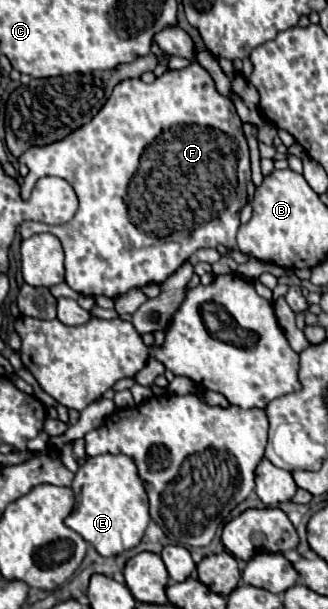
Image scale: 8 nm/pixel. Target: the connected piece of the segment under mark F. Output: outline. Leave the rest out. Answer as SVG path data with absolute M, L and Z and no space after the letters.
M195 61L185 69L165 71L151 85L143 83L141 79L125 79L123 83L119 83L113 89L107 103L101 107L101 111L87 125L79 127L79 131L73 131L71 135L67 135L67 139L61 139L59 143L53 143L53 145L47 145L47 147L27 149L19 157L19 161L29 167L29 175L25 177L25 183L21 187L23 199L29 199L31 191L35 187L35 181L39 181L41 177L47 177L47 175L65 179L79 197L79 209L77 209L75 217L69 223L65 223L65 225L45 225L45 223L37 223L37 221L25 221L19 229L19 233L21 233L23 239L27 239L29 235L37 235L37 233L57 235L61 239L63 251L65 251L65 281L71 289L75 289L81 295L91 295L91 297L93 295L105 295L105 297L115 299L115 297L127 293L133 287L145 287L147 283L163 283L171 273L175 273L189 259L189 255L193 255L201 247L211 247L211 249L215 249L217 245L223 245L227 249L237 247L235 245L235 235L237 235L237 229L239 229L239 211L247 201L247 181L251 177L249 145L247 145L247 139L245 139L245 133L243 133L243 123L241 123L241 119L235 111L235 105L227 97L217 93L211 75Z

